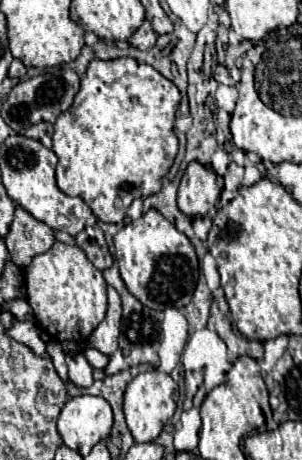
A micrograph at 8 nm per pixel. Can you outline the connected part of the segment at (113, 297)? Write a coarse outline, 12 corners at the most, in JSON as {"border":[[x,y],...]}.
{"border":[[108,287],[106,319],[88,337],[88,347],[108,357],[118,351],[120,297]]}

